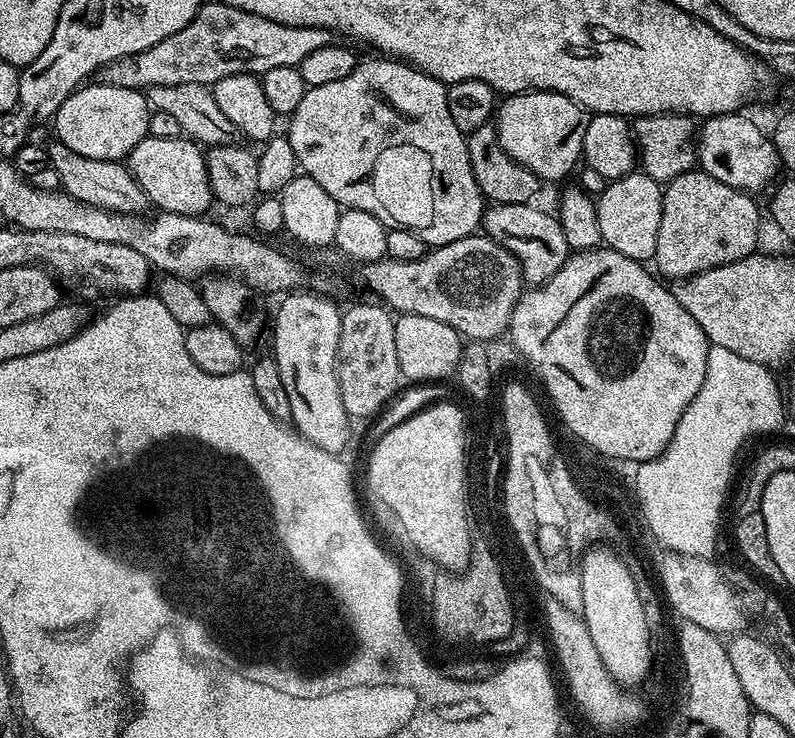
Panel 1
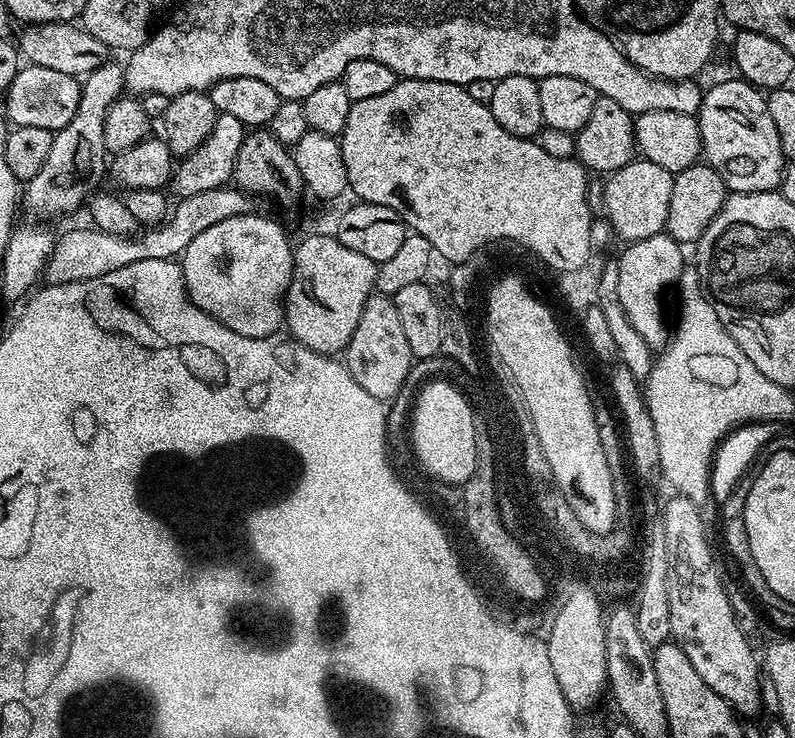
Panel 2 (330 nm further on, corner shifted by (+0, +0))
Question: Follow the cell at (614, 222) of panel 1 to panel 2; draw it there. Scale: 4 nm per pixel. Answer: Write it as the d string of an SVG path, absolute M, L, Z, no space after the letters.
M643 158L631 160L622 170L611 173L606 180L606 209L612 228L624 242L650 238L665 231L670 214L670 190L673 173L662 170Z

